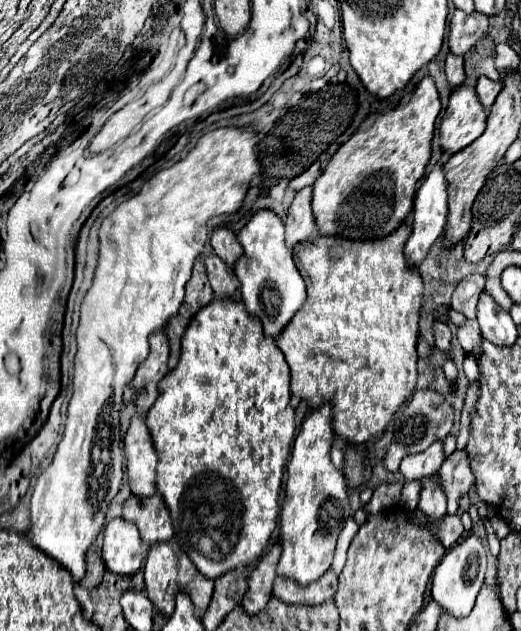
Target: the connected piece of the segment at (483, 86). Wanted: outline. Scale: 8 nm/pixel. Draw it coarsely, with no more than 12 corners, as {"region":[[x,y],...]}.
{"region":[[490,78],[476,82],[478,98],[486,110],[502,90],[502,82]]}

